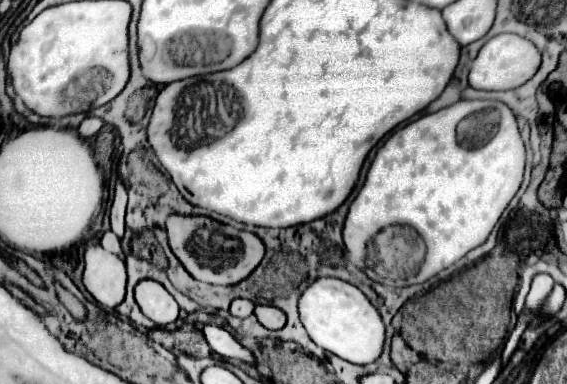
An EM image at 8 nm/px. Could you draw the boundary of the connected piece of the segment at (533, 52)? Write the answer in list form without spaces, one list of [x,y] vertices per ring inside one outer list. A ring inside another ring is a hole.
[[[501,33],[493,39],[489,39],[477,59],[471,63],[469,71],[469,85],[483,91],[507,91],[517,89],[523,83],[527,83],[541,67],[541,51],[531,43],[529,39],[515,35],[515,33]]]

